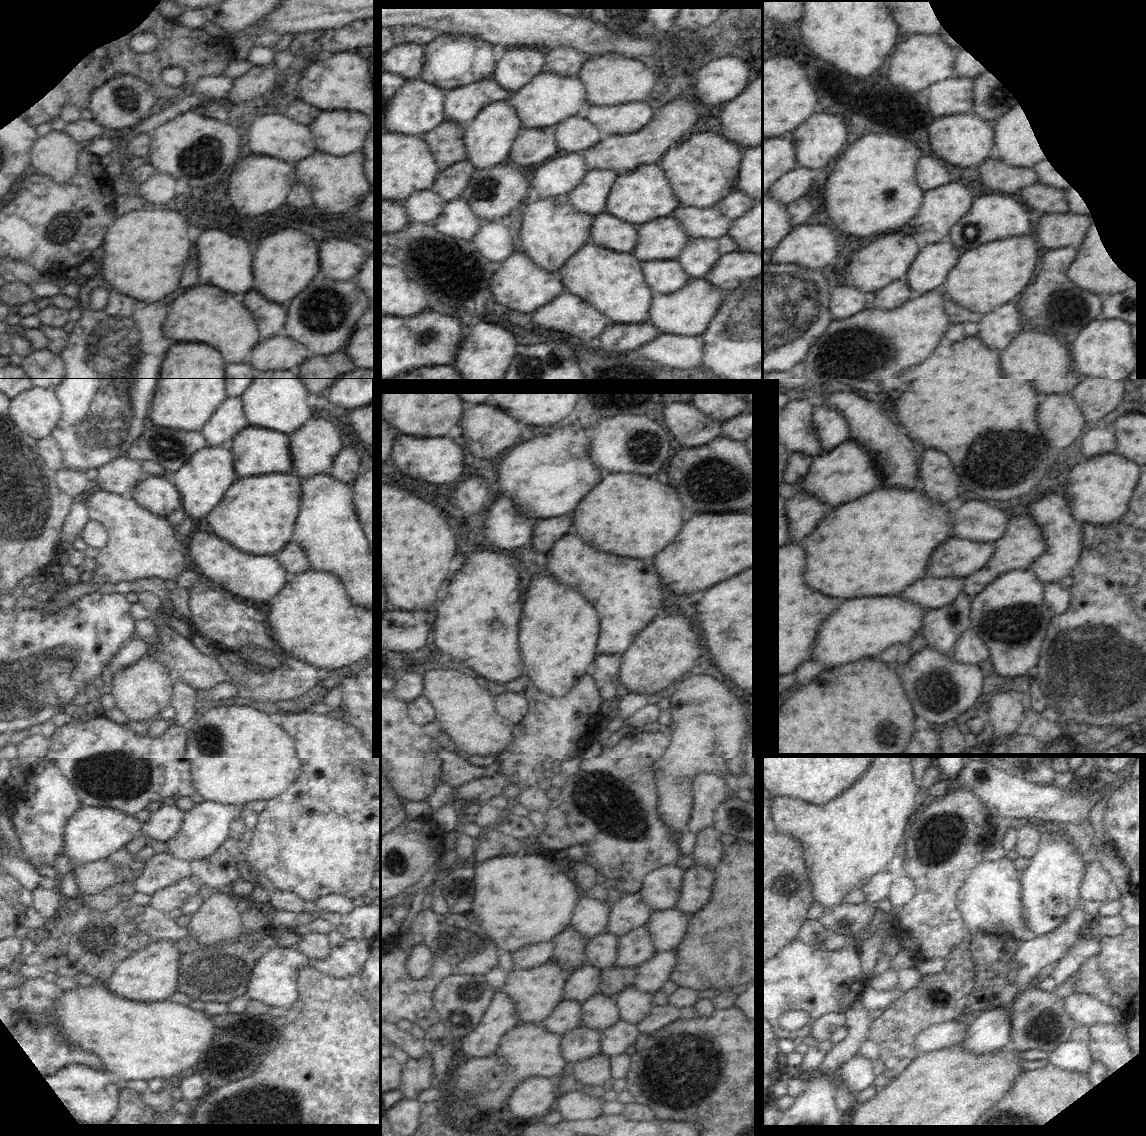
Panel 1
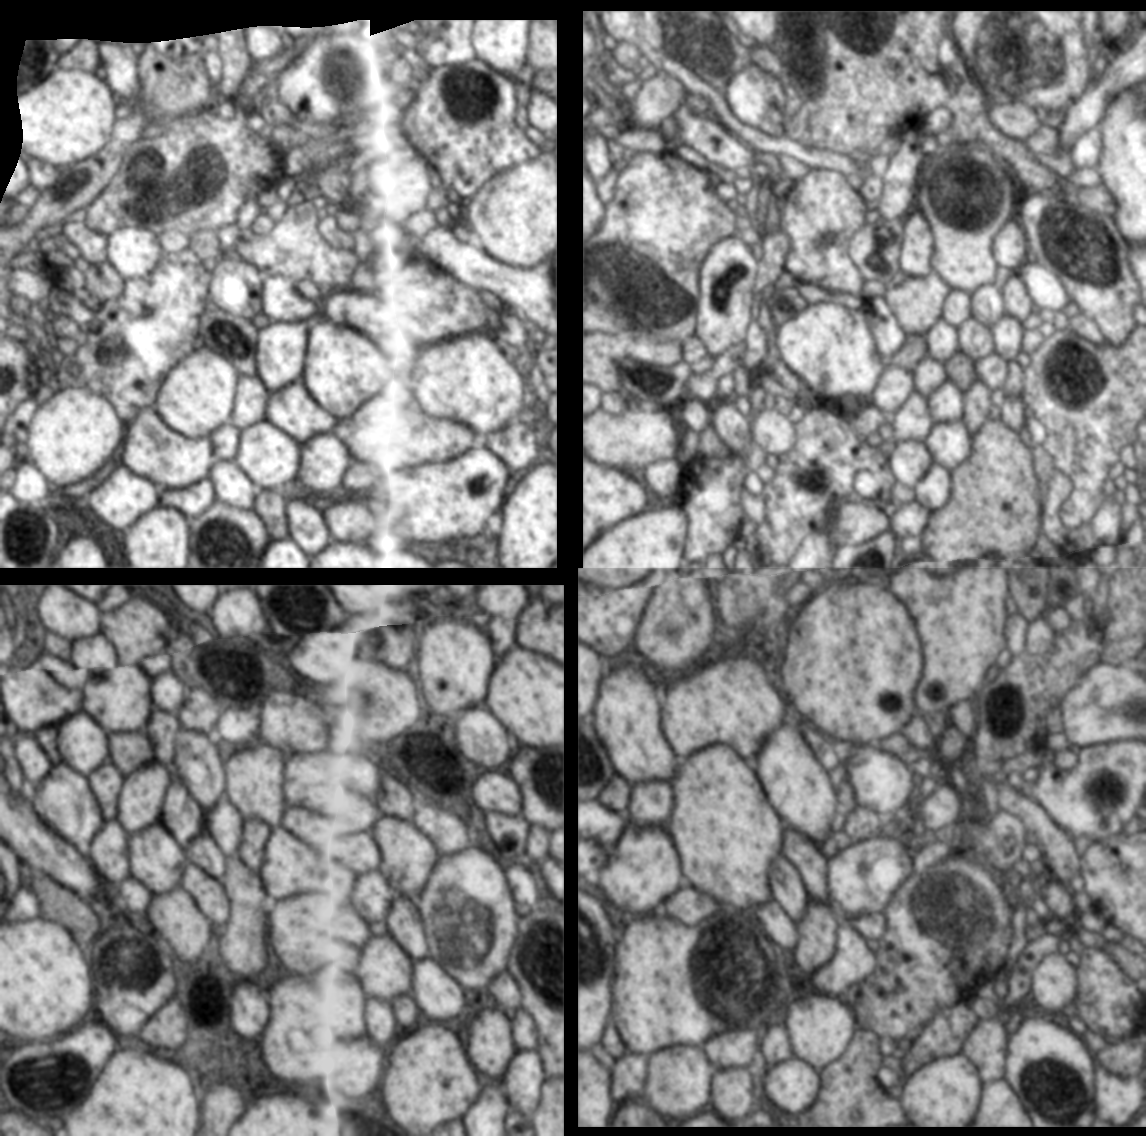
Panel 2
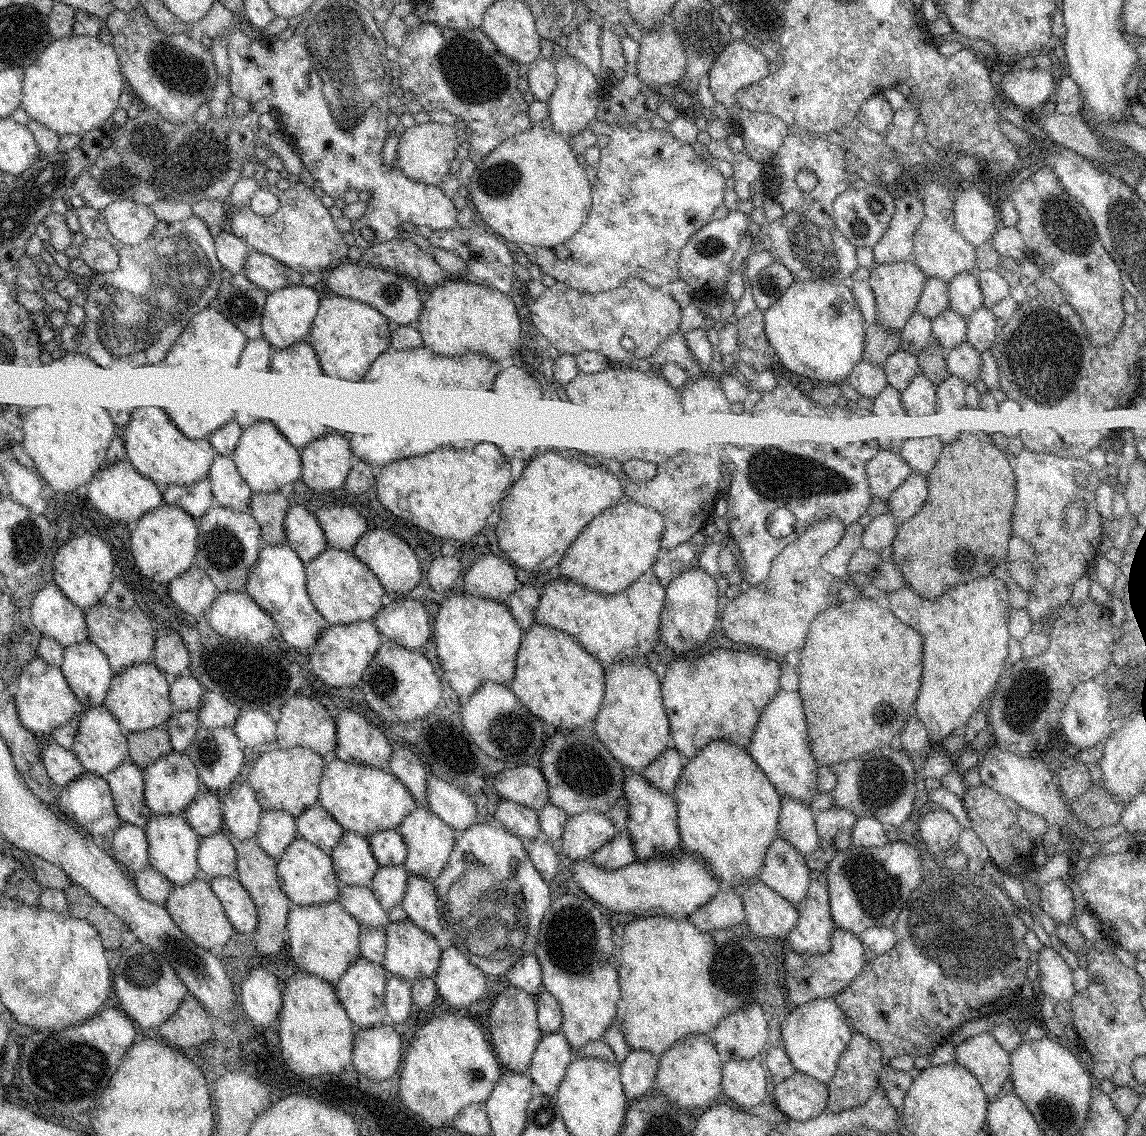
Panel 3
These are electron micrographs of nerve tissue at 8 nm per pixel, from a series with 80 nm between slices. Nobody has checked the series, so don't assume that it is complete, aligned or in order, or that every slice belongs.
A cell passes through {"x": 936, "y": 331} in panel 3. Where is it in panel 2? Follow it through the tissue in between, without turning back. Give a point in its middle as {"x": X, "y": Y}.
{"x": 976, "y": 341}

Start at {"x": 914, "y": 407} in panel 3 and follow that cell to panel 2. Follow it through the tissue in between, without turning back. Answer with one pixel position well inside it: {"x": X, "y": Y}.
{"x": 947, "y": 405}

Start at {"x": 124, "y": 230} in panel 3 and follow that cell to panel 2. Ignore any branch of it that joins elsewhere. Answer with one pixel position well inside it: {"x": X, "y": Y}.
{"x": 134, "y": 252}

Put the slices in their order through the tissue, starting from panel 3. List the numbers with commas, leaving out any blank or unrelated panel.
3, 1, 2

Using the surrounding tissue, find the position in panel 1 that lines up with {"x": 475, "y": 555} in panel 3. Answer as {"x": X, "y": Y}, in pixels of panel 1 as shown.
{"x": 473, "y": 529}

